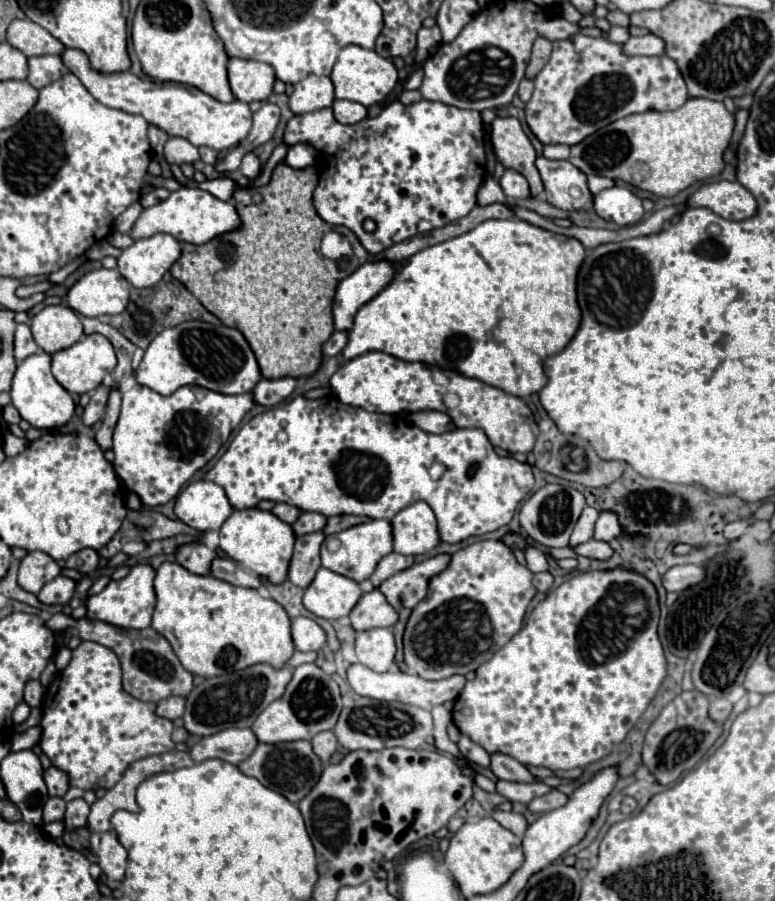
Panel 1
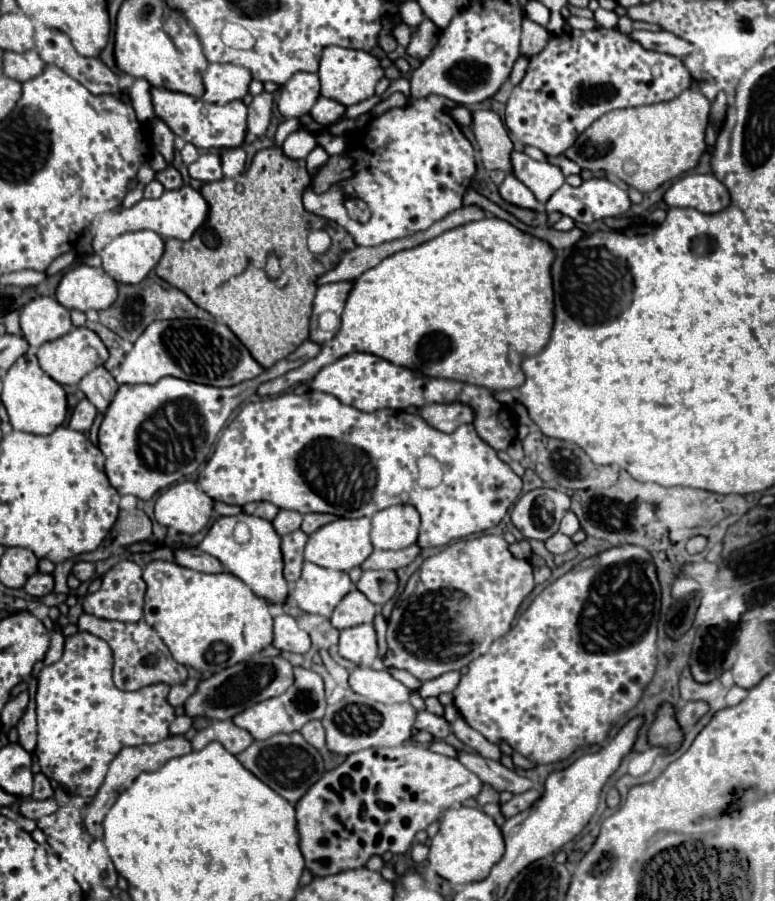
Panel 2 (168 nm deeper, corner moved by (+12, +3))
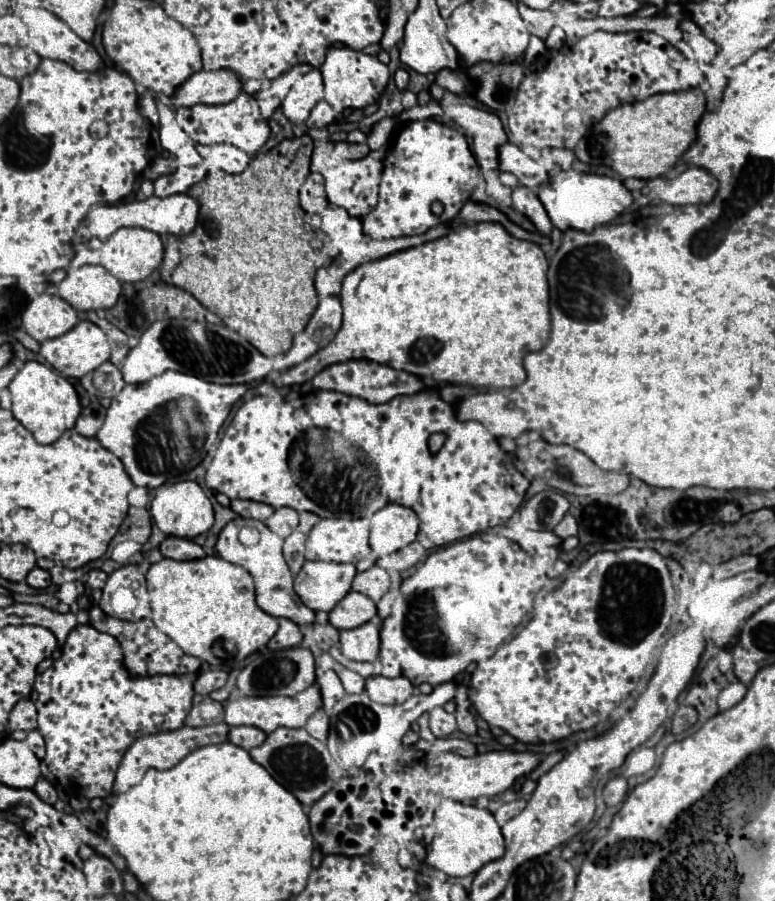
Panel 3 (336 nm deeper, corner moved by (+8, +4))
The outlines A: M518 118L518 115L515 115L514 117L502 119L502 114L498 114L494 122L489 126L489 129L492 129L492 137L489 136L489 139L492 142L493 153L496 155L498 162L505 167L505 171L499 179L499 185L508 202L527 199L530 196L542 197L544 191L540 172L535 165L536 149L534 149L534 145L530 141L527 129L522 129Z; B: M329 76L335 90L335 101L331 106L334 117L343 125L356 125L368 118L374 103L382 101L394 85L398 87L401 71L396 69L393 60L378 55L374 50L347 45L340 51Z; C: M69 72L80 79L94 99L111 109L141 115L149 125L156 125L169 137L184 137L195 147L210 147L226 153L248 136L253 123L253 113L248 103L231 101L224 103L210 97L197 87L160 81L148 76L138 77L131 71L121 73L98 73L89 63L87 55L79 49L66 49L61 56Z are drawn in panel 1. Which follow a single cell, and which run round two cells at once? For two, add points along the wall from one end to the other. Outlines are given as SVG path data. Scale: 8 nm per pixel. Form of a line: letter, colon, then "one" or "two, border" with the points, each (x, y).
A: two, border (505, 168), (511, 167), (517, 170), (527, 180), (531, 195)
B: two, border (335, 99), (355, 100), (370, 109)
C: one

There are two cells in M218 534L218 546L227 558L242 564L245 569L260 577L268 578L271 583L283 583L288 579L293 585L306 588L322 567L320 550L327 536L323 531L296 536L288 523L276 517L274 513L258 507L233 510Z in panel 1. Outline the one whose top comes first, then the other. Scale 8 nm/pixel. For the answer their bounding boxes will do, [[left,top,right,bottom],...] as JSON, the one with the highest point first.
[[218,507,296,583],[287,531,327,588]]

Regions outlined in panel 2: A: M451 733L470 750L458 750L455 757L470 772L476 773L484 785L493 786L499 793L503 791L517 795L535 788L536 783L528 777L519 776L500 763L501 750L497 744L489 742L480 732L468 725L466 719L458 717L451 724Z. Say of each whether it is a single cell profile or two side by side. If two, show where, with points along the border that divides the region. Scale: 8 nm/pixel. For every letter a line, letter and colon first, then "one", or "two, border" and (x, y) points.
A: two, border (470, 750), (485, 756), (499, 761)

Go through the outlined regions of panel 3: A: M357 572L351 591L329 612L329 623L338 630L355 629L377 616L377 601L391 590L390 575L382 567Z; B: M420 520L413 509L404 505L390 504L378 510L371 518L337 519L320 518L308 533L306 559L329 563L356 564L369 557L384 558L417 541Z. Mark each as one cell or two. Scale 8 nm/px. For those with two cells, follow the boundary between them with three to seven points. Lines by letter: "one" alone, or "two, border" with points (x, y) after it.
A: two, border (351, 590), (357, 590), (365, 594), (375, 603)
B: two, border (370, 519), (368, 543), (372, 556)

